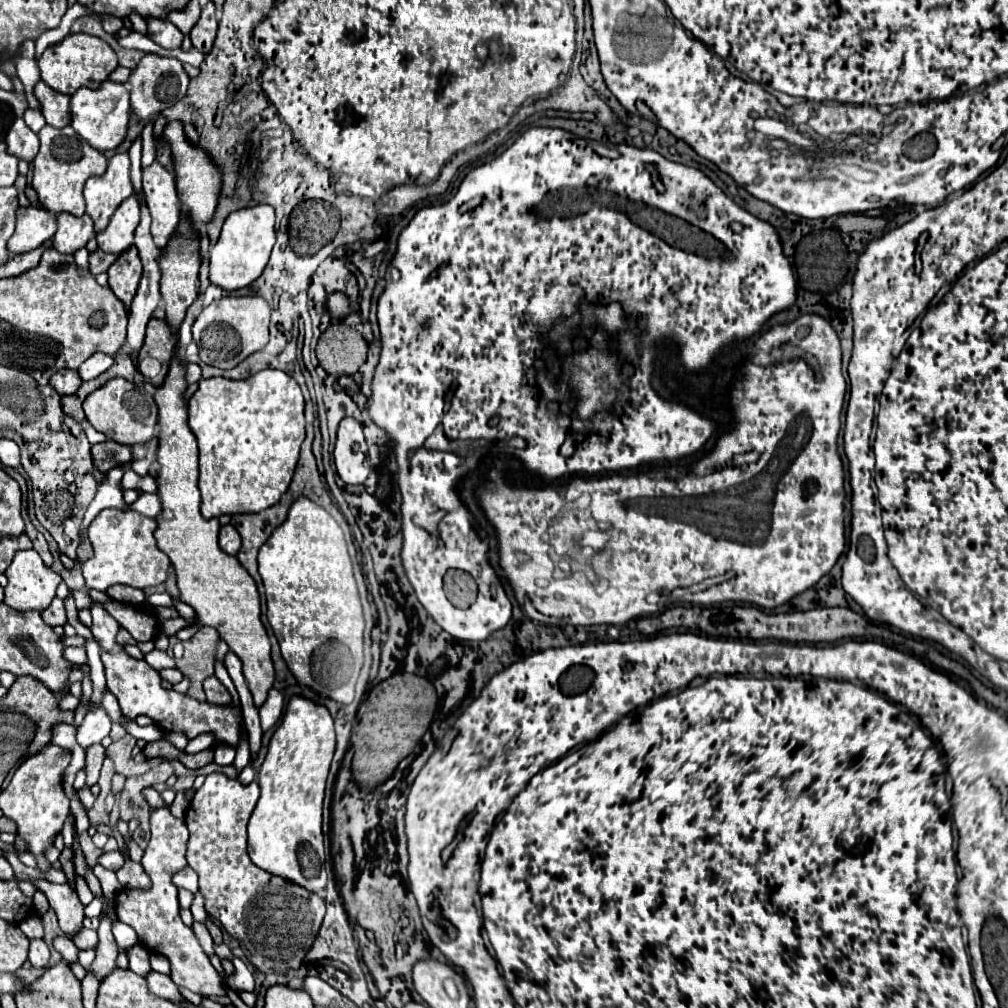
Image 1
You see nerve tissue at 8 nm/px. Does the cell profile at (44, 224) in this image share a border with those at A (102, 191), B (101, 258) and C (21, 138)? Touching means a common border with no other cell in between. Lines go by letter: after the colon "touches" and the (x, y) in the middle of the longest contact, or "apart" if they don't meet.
A: apart
B: apart
C: apart

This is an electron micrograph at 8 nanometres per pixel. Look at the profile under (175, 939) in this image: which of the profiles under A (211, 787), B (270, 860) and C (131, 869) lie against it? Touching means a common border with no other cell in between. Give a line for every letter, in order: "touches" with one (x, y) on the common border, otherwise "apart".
A: touches (188, 841)
B: apart
C: touches (146, 875)

